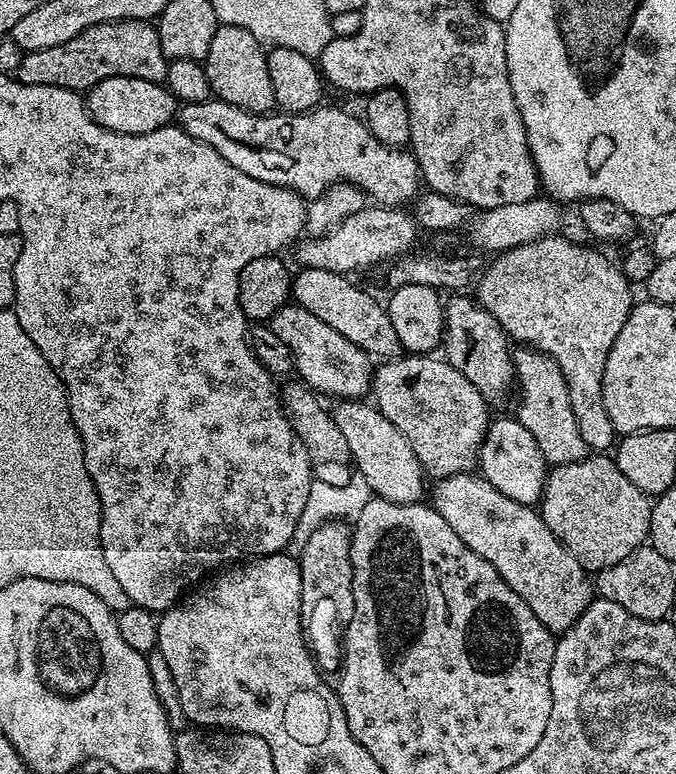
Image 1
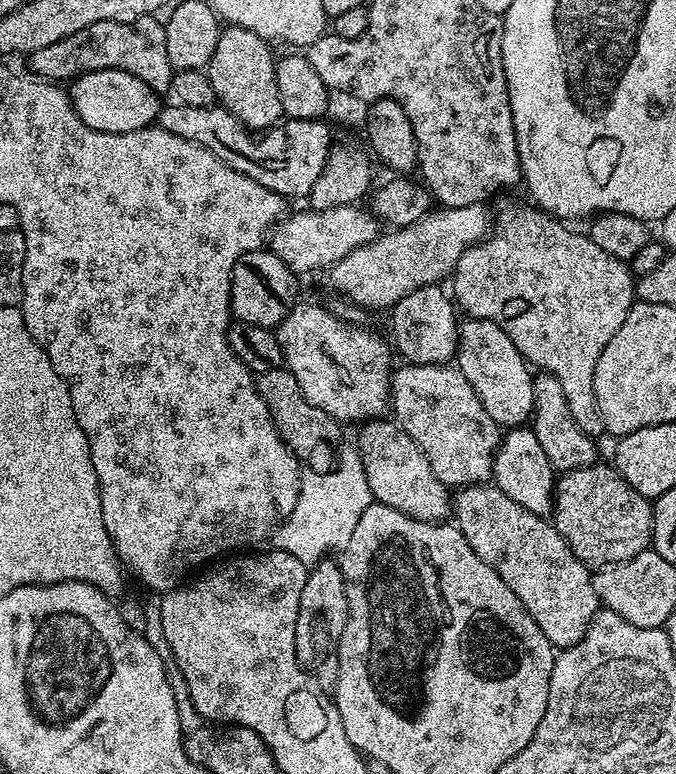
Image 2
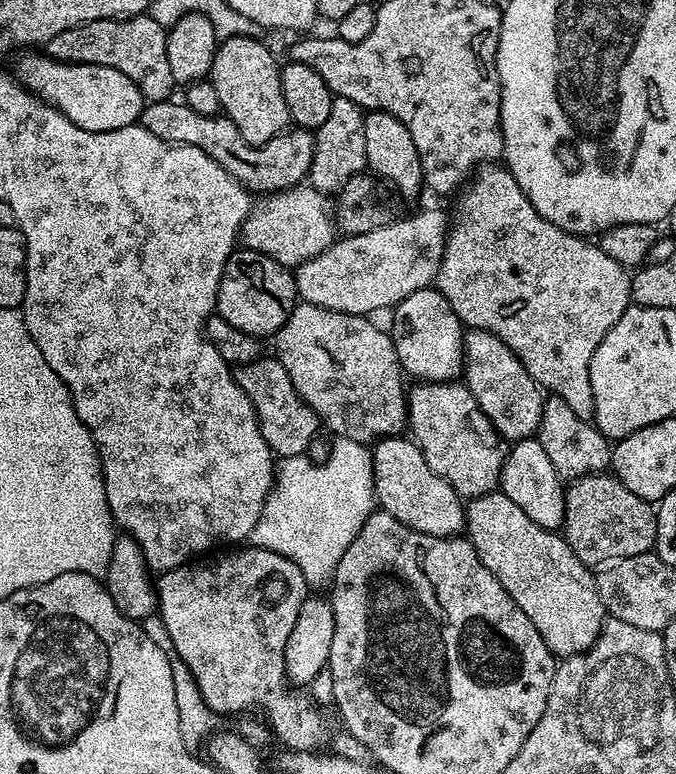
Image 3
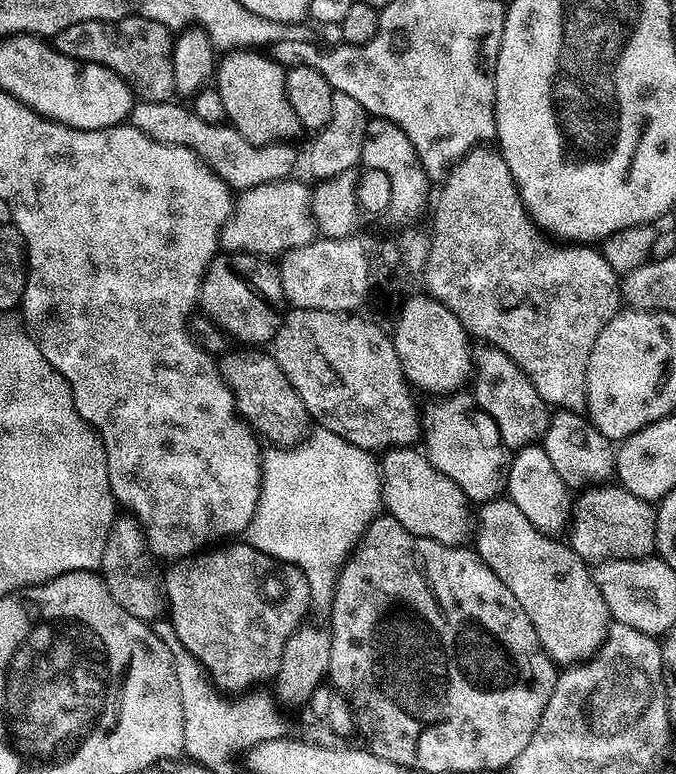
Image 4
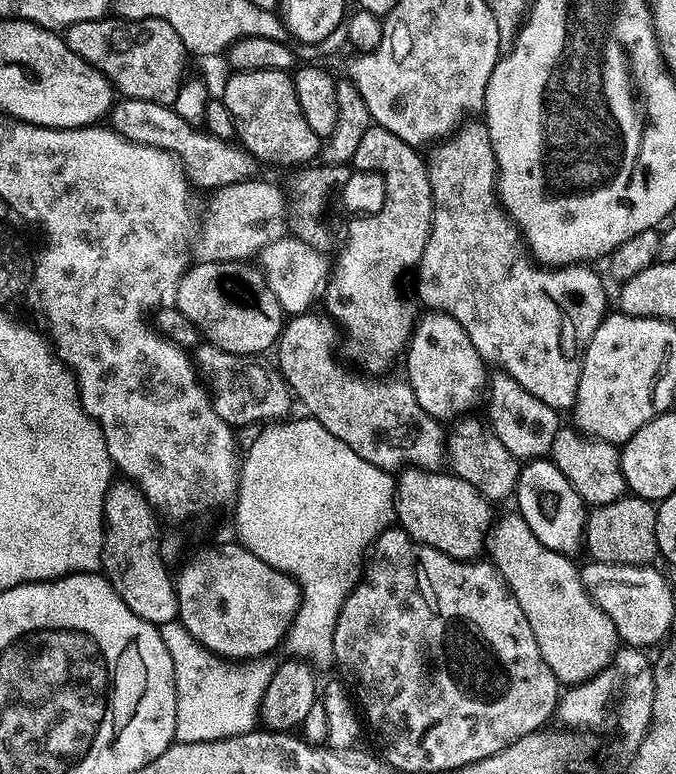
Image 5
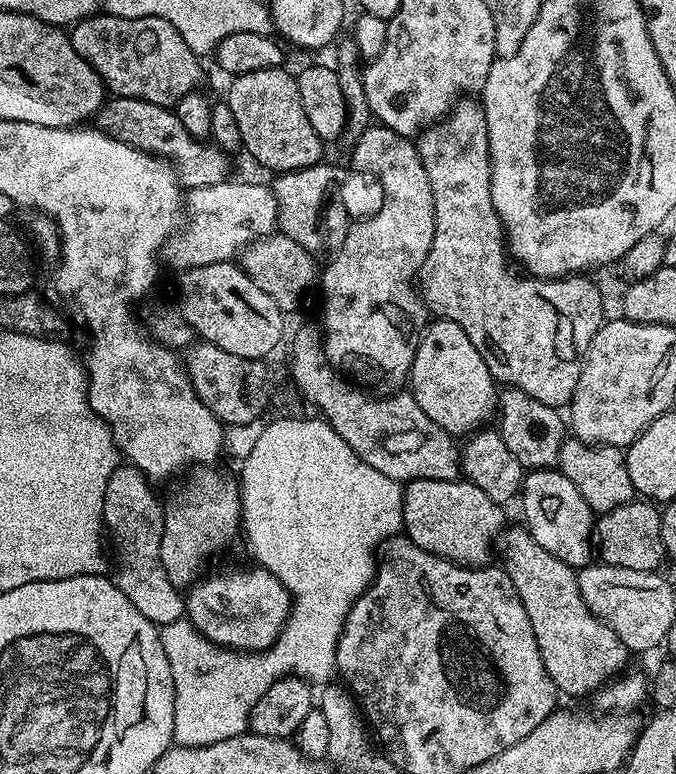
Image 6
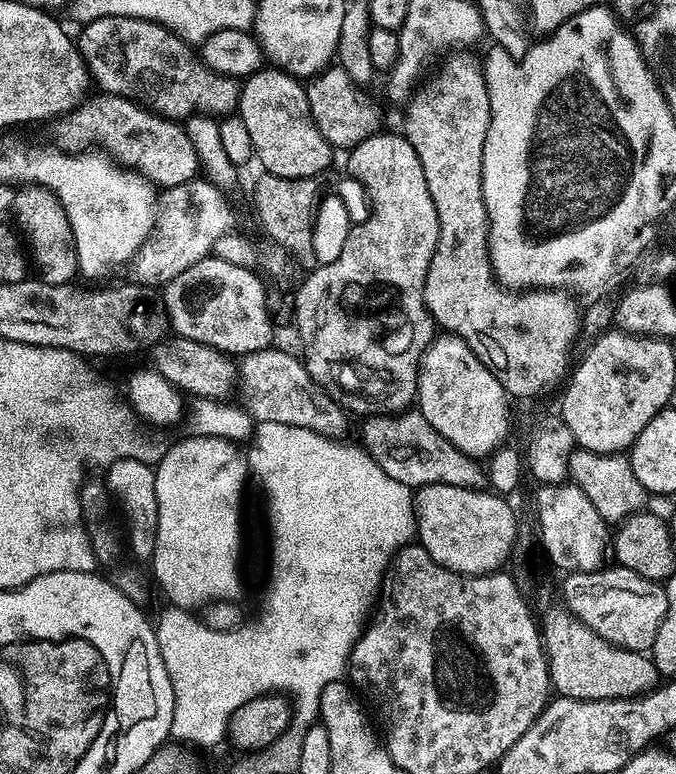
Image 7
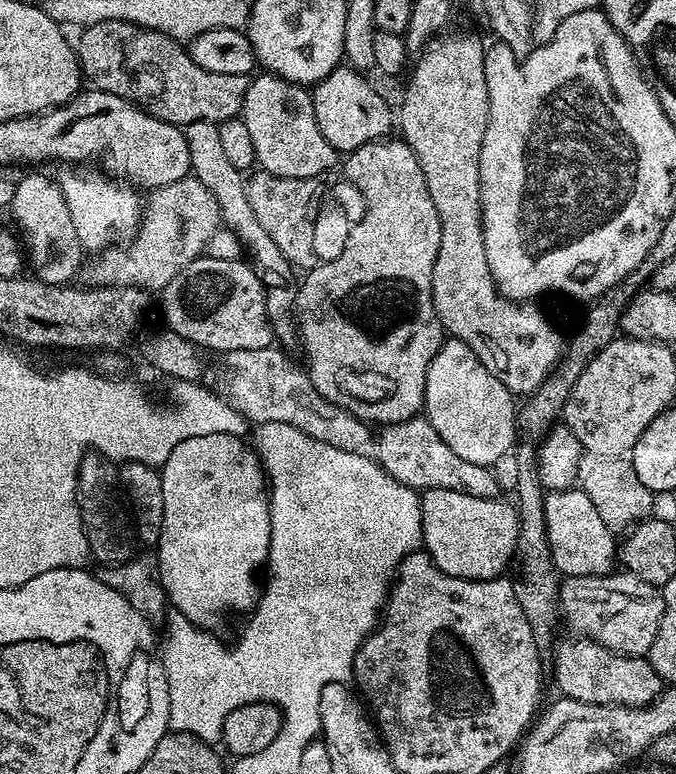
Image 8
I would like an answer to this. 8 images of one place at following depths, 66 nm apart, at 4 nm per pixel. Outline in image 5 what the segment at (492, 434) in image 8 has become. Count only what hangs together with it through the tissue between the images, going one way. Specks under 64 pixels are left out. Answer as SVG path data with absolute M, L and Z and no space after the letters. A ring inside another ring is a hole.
M425 311L412 329L412 338L406 349L407 356L406 382L414 390L414 398L418 398L418 406L422 406L426 414L437 418L454 418L465 413L468 410L466 408L479 396L481 399L485 395L490 379L486 362L478 354L474 342L470 342L466 330L462 330L462 326L458 326L450 314Z

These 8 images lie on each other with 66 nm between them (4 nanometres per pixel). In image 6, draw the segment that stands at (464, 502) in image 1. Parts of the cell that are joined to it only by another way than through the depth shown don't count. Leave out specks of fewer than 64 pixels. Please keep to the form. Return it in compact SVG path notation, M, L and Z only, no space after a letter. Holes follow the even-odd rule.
M505 527L494 548L522 606L526 606L526 618L530 618L546 674L550 674L557 693L563 695L584 696L595 688L603 689L629 667L627 646L582 602L574 569L554 558L550 550L542 550L527 527L519 527Z

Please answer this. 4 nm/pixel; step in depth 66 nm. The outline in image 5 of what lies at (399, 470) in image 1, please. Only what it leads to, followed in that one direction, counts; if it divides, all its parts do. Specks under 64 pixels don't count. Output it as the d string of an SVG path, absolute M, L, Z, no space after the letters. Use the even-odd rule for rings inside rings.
M405 467L395 477L396 481L396 515L395 523L403 528L409 538L418 544L425 544L431 548L442 550L455 560L474 560L485 551L488 530L494 522L492 516L493 505L481 496L480 492L462 478L451 474L439 476L441 473L426 468Z

